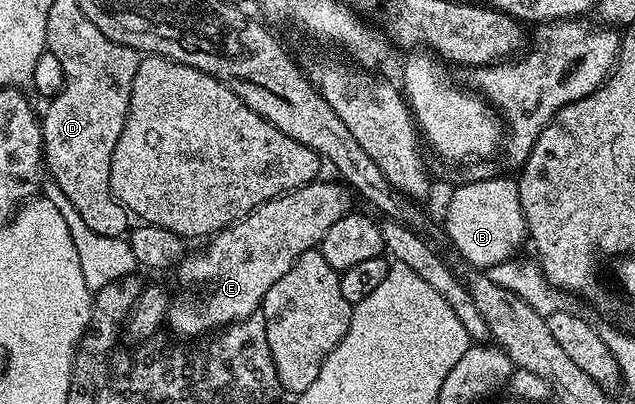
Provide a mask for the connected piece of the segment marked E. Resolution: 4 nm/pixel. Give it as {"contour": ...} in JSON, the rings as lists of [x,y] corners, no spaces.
{"contour":[[[315,179],[308,185],[291,189],[281,197],[265,201],[235,225],[213,234],[205,242],[206,249],[184,256],[176,266],[178,290],[172,293],[170,305],[166,309],[165,324],[168,329],[170,325],[171,331],[179,333],[182,337],[202,337],[205,333],[221,331],[226,326],[243,321],[245,317],[259,312],[264,295],[268,295],[268,287],[272,287],[272,283],[276,283],[276,279],[280,279],[280,275],[284,275],[288,267],[292,267],[292,263],[296,263],[296,259],[304,255],[304,251],[318,249],[324,235],[328,235],[328,227],[332,227],[332,223],[338,222],[342,216],[351,212],[351,194],[347,186],[337,180],[334,180],[335,182],[322,180]]]}

